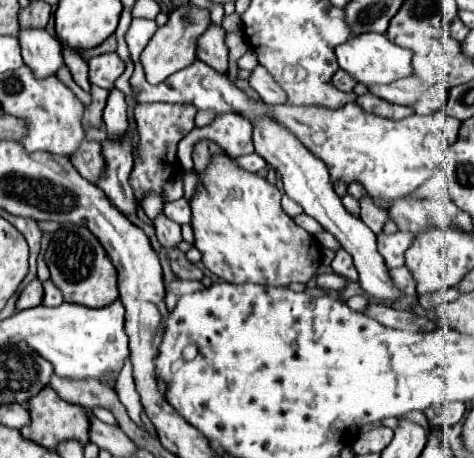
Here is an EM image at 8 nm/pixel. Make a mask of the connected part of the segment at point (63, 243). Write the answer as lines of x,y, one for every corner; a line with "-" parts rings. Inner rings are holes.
67,223
59,231
55,231
51,235
51,243
45,253
45,261
49,265
51,279
63,291
65,301
99,309
99,307
107,307
115,299
119,299
117,271
109,263
109,257
107,257
105,249
101,247
101,243
95,239
95,235
87,227

